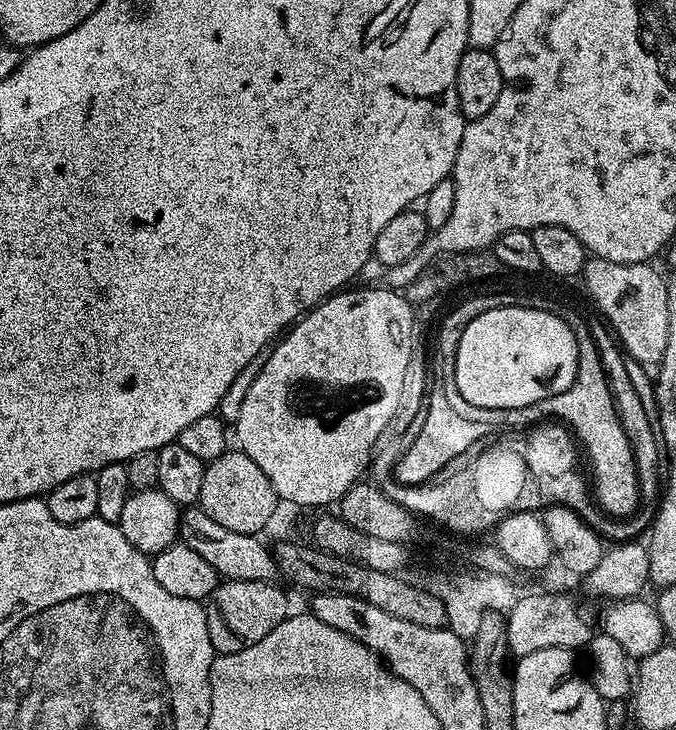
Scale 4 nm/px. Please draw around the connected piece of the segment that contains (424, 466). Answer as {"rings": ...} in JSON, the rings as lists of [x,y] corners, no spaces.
{"rings":[[[430,380],[426,405],[426,422],[423,423],[422,430],[410,443],[410,448],[402,454],[401,460],[397,462],[394,469],[394,477],[400,484],[426,482],[456,455],[473,451],[476,448],[475,444],[485,439],[485,424],[468,424],[468,420],[460,420],[460,416],[456,416],[452,408],[448,408],[448,400],[444,400],[444,392],[440,392],[440,380]]]}

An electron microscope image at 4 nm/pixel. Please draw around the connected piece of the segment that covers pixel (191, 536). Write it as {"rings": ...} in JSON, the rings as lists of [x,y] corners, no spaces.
{"rings":[[[188,506],[180,514],[179,539],[190,550],[202,554],[210,566],[214,566],[217,577],[224,580],[241,580],[242,582],[275,581],[278,576],[276,559],[273,558],[269,545],[260,541],[259,535],[234,534],[234,530],[226,530],[226,526],[218,526],[214,518],[210,518],[199,506]]]}

